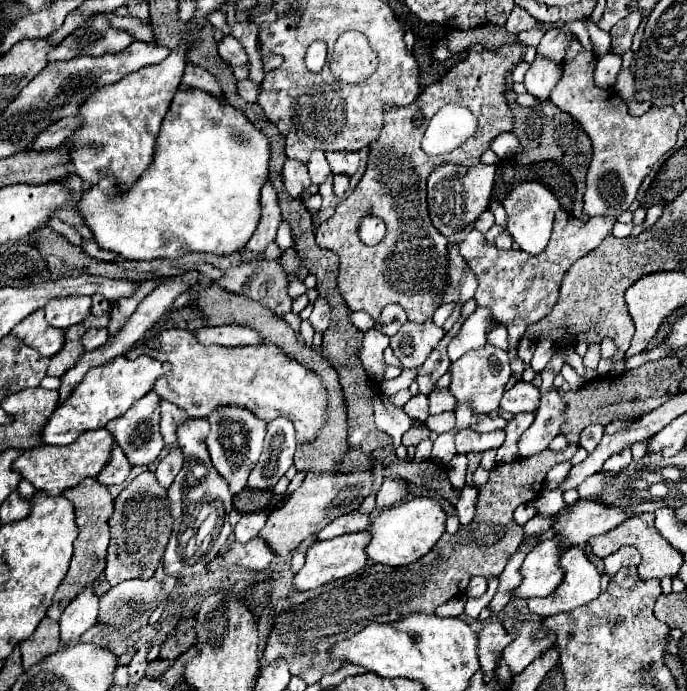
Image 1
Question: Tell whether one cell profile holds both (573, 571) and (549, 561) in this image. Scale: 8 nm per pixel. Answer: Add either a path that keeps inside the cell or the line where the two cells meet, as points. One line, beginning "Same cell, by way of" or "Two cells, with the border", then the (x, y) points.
Two cells, with the border (528, 599), (552, 595), (556, 588), (560, 586), (564, 579), (564, 569), (561, 569), (560, 566), (561, 555), (564, 555), (570, 546)

